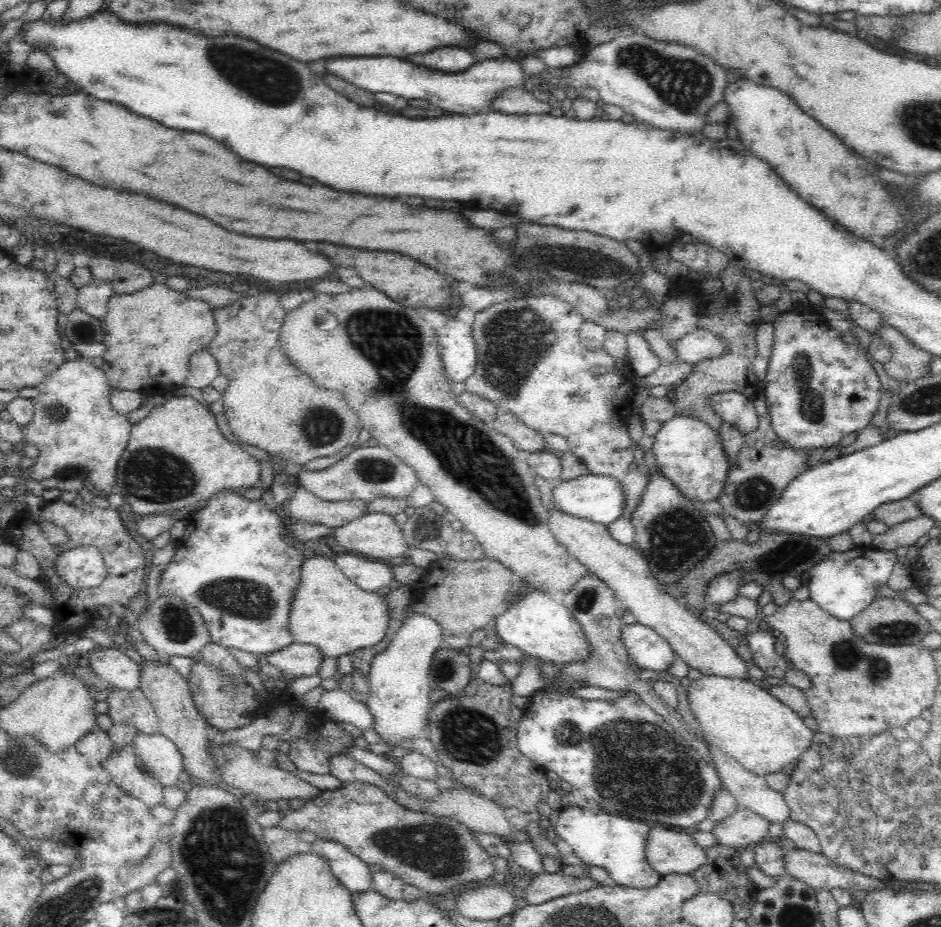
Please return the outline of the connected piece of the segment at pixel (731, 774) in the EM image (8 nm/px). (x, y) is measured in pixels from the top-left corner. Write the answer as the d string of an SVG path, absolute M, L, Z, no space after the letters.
M712 748L710 755L714 756L714 766L722 784L732 792L736 798L737 807L750 810L760 815L760 818L767 820L769 824L776 822L782 824L789 819L789 809L780 792L772 790L762 775L757 775L743 767L737 760L730 758L718 748Z

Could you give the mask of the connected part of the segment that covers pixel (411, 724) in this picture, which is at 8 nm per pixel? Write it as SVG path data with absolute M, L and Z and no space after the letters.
M410 614L386 648L374 656L367 673L369 689L365 705L372 716L371 728L384 744L392 748L406 748L408 742L426 736L429 710L433 705L430 692L434 689L430 662L443 646L441 630L435 620L421 614Z

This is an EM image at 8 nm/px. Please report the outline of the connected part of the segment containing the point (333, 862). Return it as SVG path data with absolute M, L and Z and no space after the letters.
M318 837L311 843L304 845L303 851L323 858L328 863L331 873L350 893L373 889L371 881L373 868L348 852L342 844Z

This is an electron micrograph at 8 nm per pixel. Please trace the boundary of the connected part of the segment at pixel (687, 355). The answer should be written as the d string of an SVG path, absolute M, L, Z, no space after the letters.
M694 330L677 341L670 343L675 354L675 361L695 365L702 359L718 356L725 351L727 344L707 330Z

